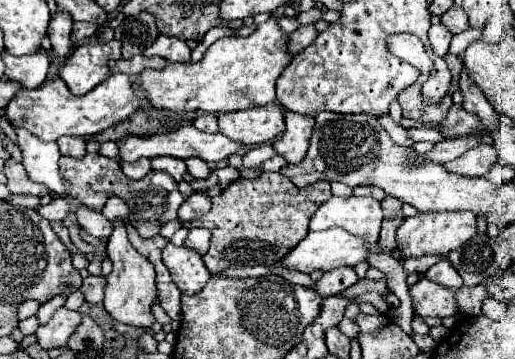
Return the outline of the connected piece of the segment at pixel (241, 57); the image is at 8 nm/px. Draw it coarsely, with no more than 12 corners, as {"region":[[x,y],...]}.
{"region":[[270,17],[198,63],[146,69],[154,109],[228,113],[276,101],[288,35]]}

